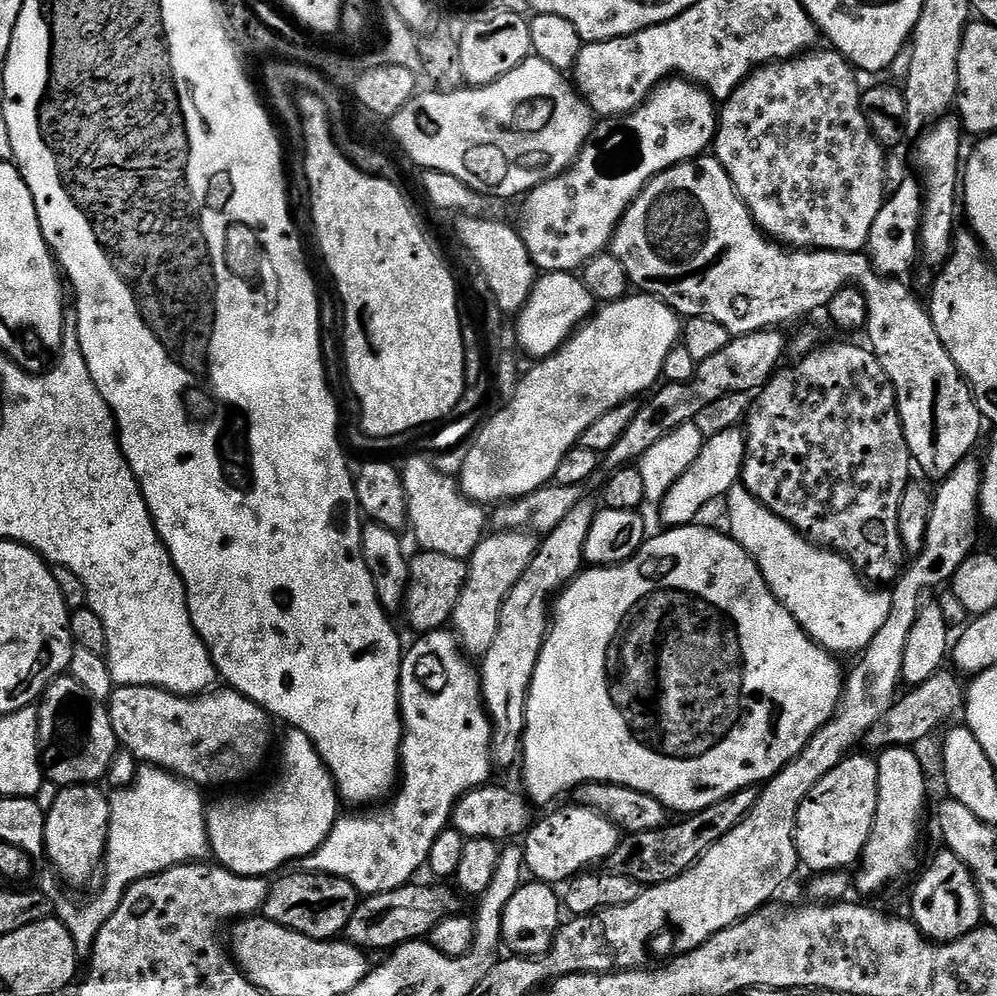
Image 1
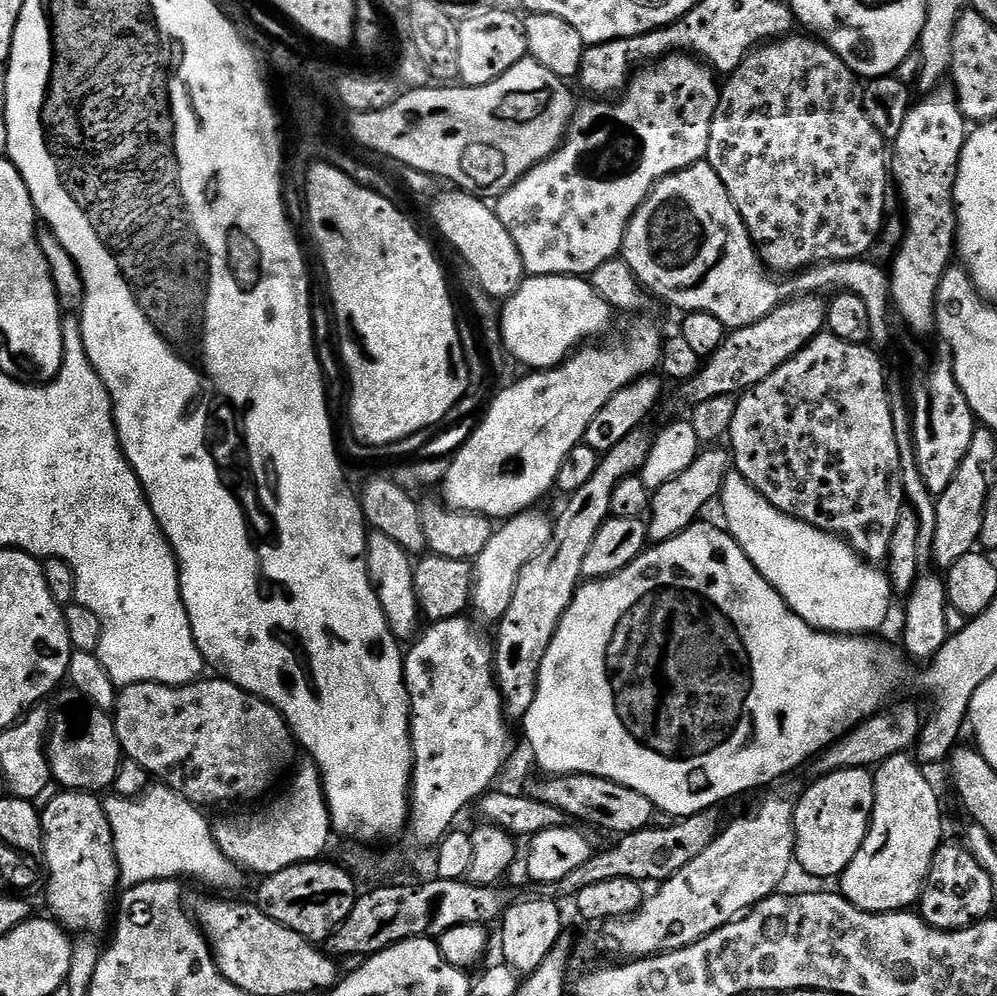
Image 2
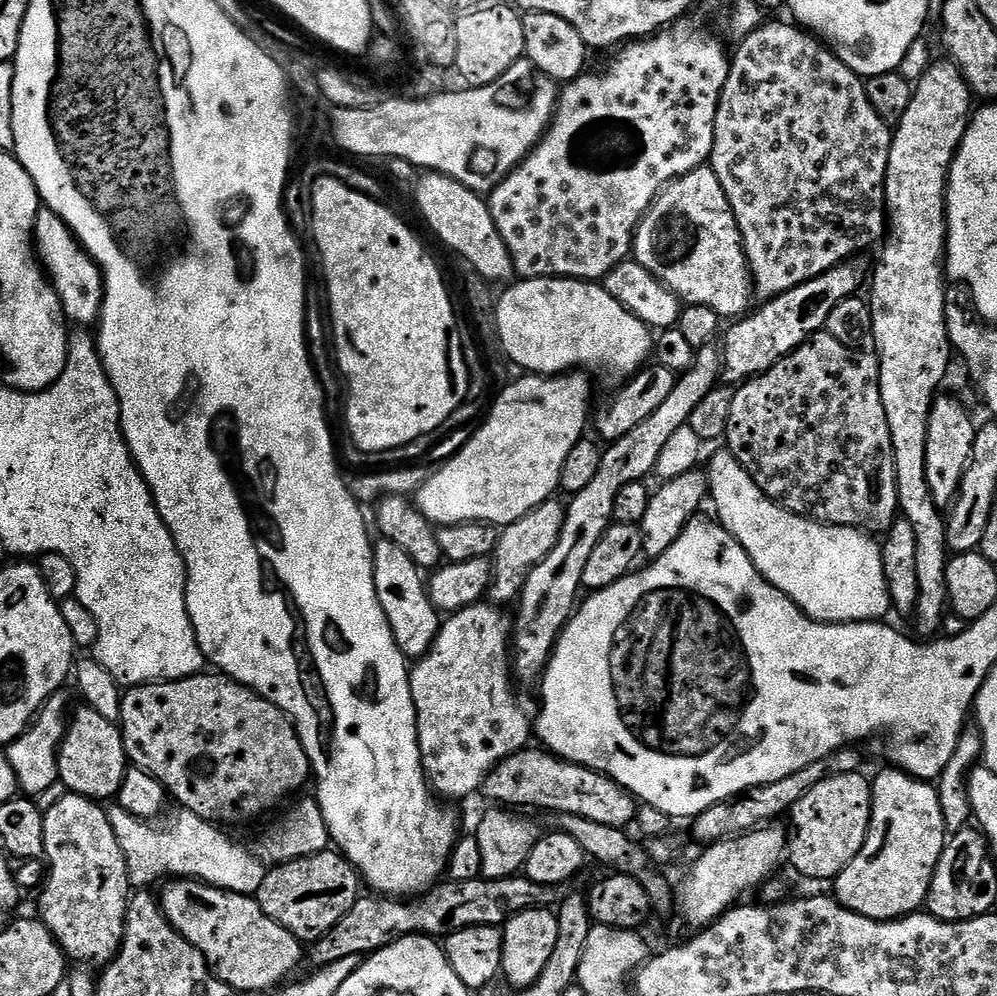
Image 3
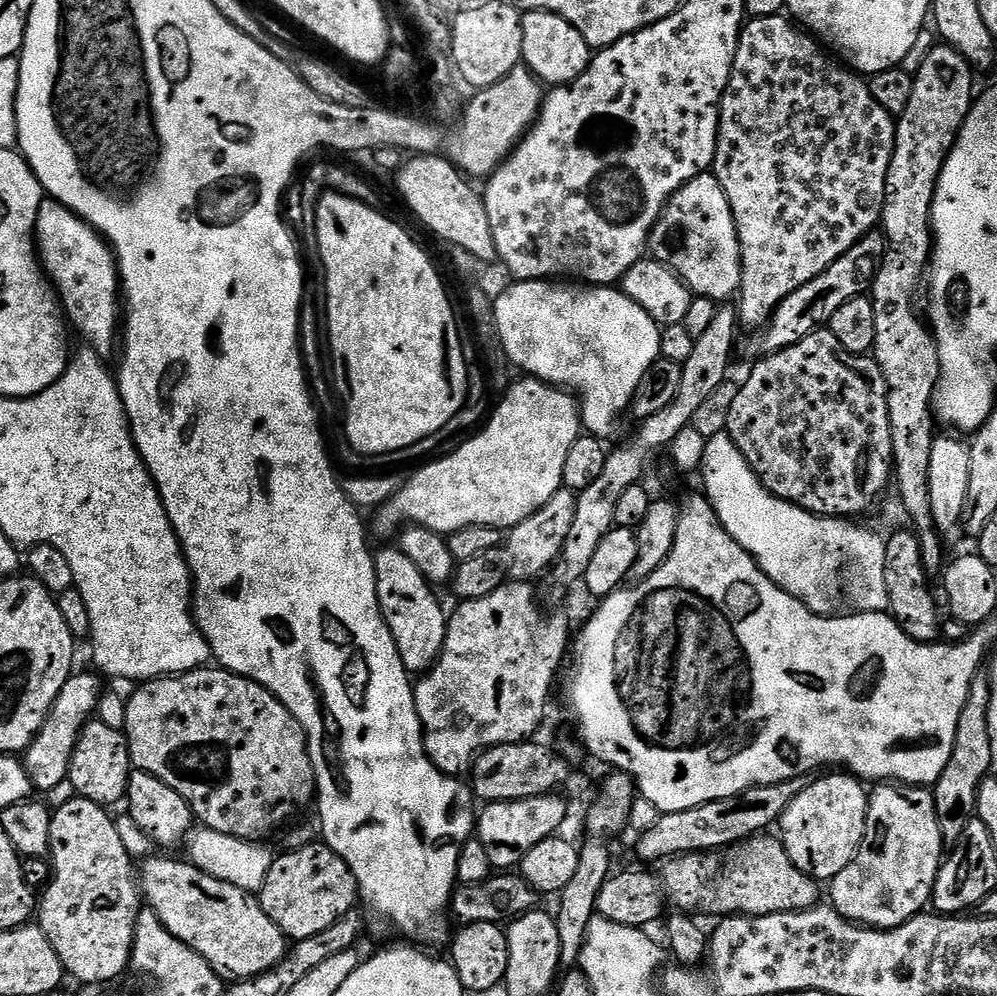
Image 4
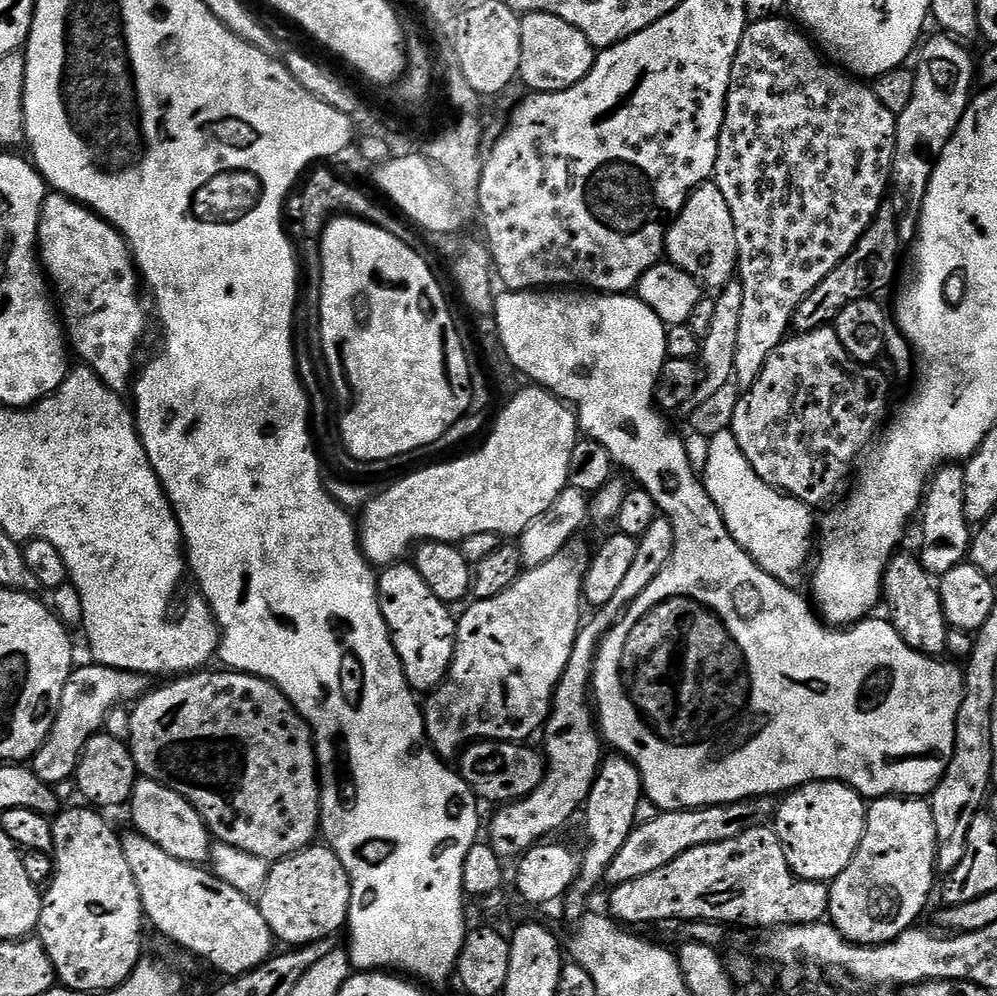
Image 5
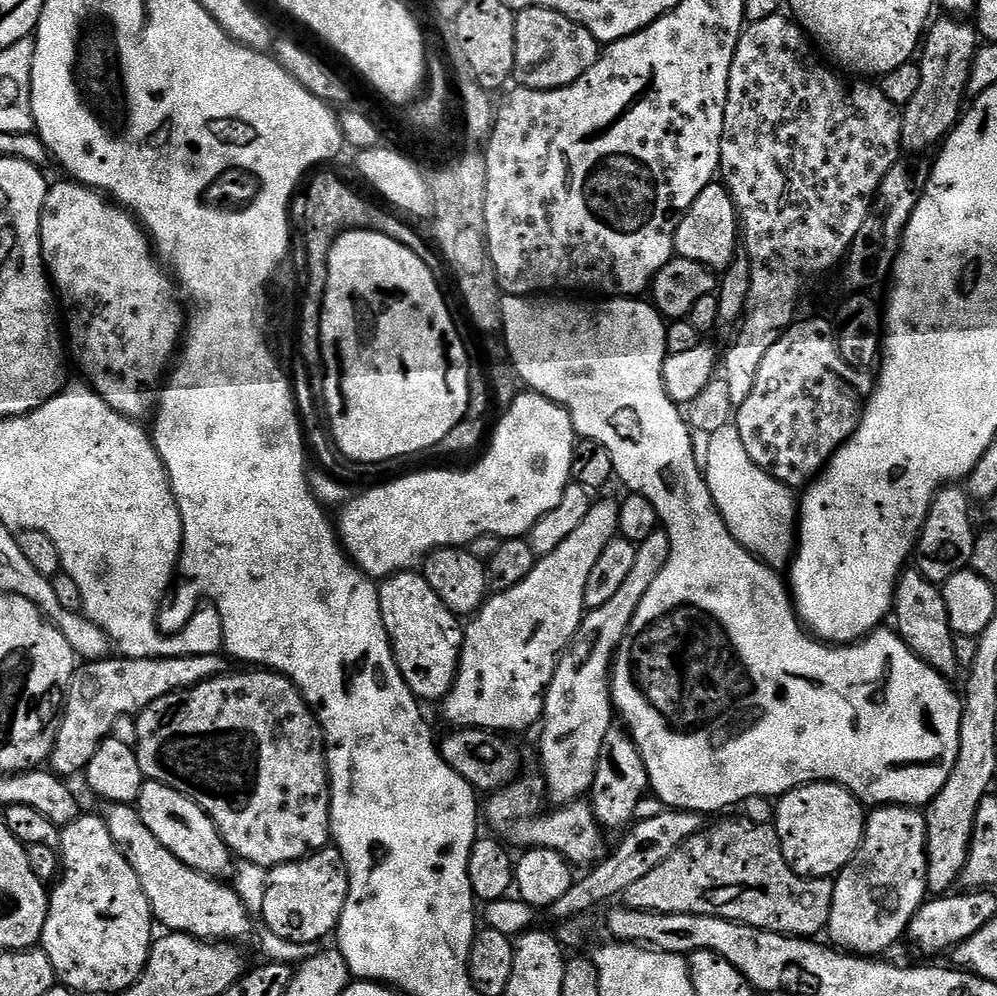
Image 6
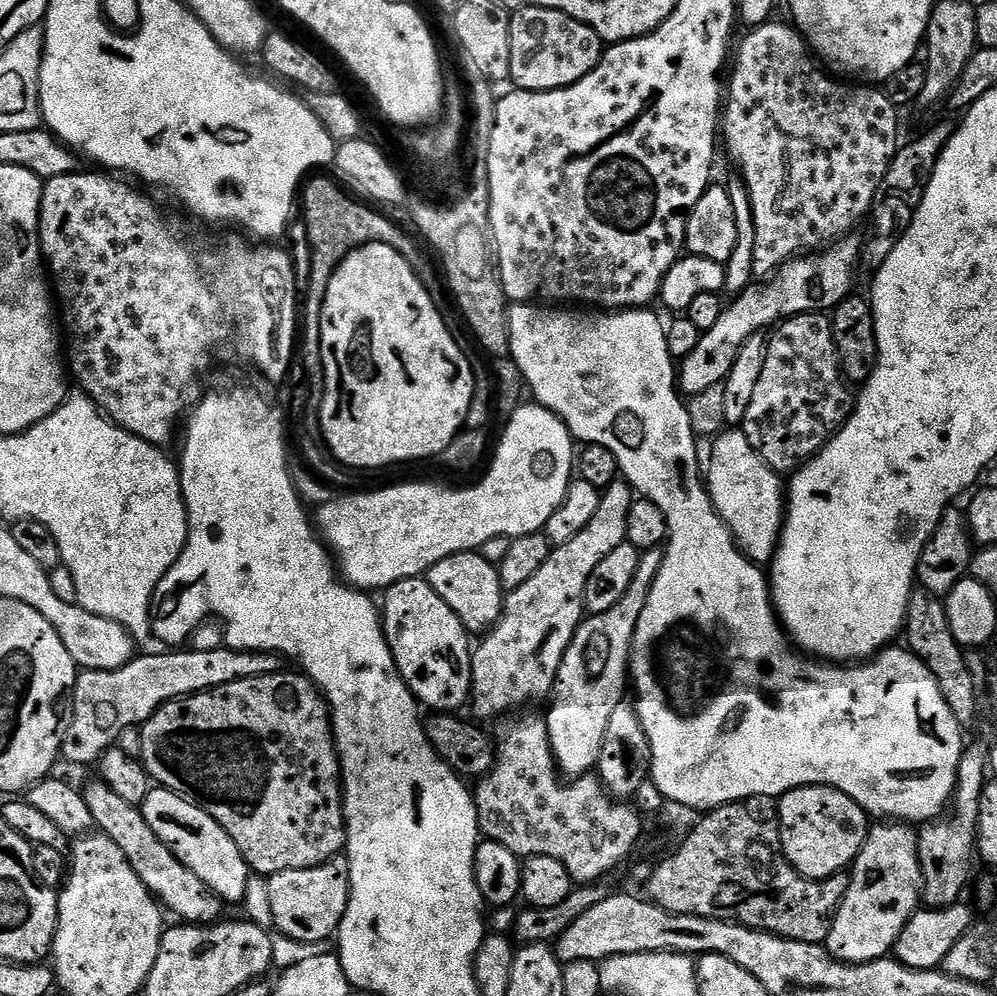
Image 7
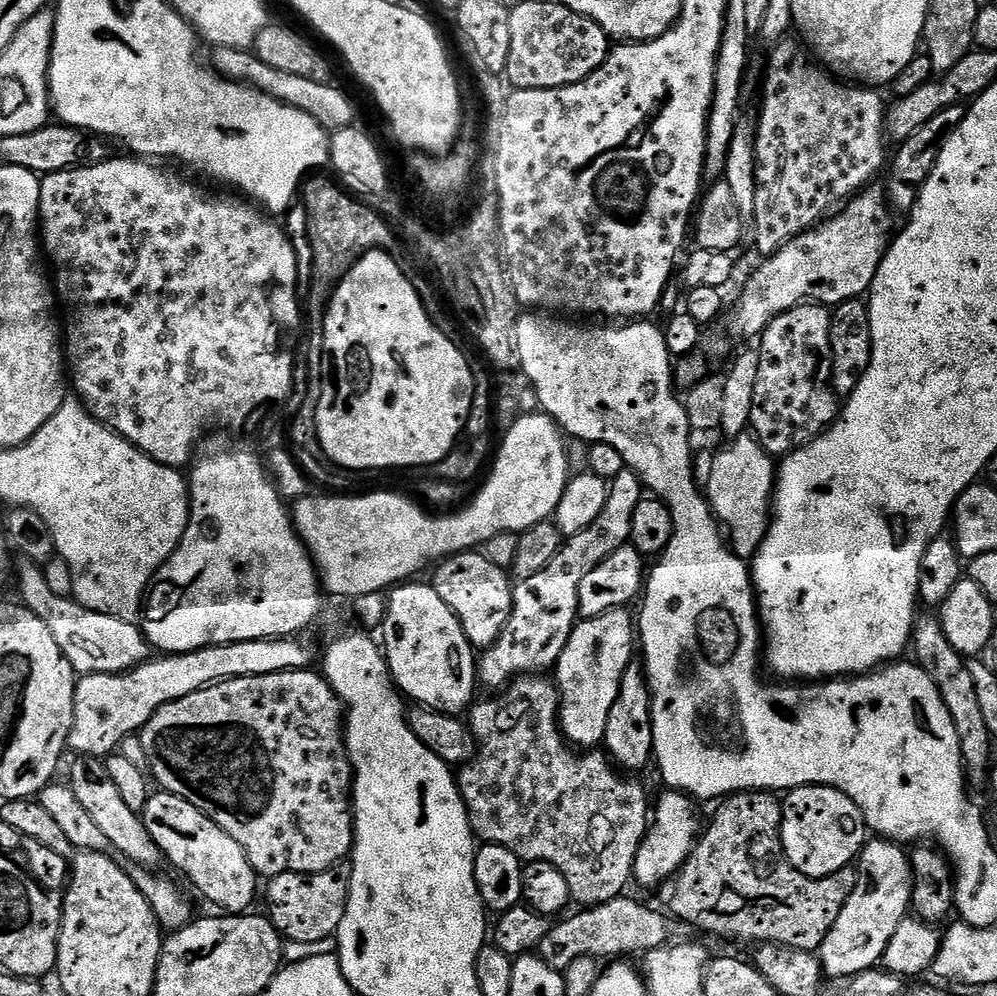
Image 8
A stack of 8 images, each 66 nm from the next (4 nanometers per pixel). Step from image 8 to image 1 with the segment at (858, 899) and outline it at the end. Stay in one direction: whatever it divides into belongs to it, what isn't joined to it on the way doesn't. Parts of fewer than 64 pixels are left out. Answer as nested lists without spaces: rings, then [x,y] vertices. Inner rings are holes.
[[[885,748],[875,757],[878,766],[878,806],[874,826],[864,847],[864,854],[854,872],[854,888],[864,896],[876,896],[883,888],[900,880],[916,864],[916,847],[920,844],[920,823],[928,804],[924,785],[924,768],[912,748]]]

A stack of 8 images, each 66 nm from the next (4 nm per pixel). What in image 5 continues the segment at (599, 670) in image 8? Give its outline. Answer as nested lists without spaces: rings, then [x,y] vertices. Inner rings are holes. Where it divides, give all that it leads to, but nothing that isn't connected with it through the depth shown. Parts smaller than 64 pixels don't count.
[[[662,514],[657,515],[656,521],[651,523],[646,529],[646,534],[642,534],[636,541],[636,549],[634,550],[634,563],[631,564],[629,572],[625,575],[624,581],[618,585],[618,591],[614,593],[614,598],[610,598],[610,602],[606,602],[601,608],[595,609],[591,614],[592,617],[583,621],[578,638],[574,642],[574,650],[570,650],[570,662],[566,662],[566,670],[562,674],[562,678],[558,682],[556,692],[552,695],[552,710],[548,714],[546,727],[543,729],[544,748],[543,755],[546,757],[546,771],[544,781],[541,782],[530,795],[525,796],[523,800],[509,803],[507,806],[501,807],[500,812],[492,820],[492,825],[487,825],[486,840],[492,845],[492,849],[502,858],[519,857],[528,851],[535,844],[541,843],[551,832],[556,832],[572,815],[579,813],[583,809],[584,804],[588,800],[590,790],[596,781],[596,775],[600,769],[600,761],[602,759],[602,737],[598,727],[597,717],[594,715],[594,704],[590,699],[590,689],[592,687],[592,671],[596,665],[596,653],[600,651],[600,643],[604,641],[610,629],[614,627],[617,620],[628,611],[629,606],[638,598],[638,594],[642,594],[642,590],[646,590],[646,586],[650,586],[650,582],[654,582],[654,578],[658,578],[658,574],[662,574],[662,570],[666,570],[666,566],[672,557],[674,550],[674,530],[672,523]]]

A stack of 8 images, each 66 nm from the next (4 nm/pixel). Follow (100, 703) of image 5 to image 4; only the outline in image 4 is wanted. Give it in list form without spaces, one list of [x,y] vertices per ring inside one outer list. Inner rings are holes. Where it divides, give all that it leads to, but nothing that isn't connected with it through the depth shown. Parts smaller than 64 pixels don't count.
[[[77,671],[68,677],[66,686],[58,694],[54,706],[50,710],[48,720],[38,730],[33,738],[32,745],[23,753],[22,763],[32,780],[33,789],[48,792],[51,788],[62,785],[68,778],[68,767],[74,754],[76,739],[80,736],[80,730],[88,723],[90,717],[100,705],[102,687],[88,672]]]

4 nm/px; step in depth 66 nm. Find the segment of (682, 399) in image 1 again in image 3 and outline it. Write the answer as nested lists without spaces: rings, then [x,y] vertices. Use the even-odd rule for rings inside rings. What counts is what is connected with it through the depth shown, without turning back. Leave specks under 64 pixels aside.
[[[857,254],[852,257],[851,260],[845,260],[843,264],[835,264],[833,268],[828,271],[822,273],[818,278],[814,278],[813,280],[807,280],[805,284],[799,284],[798,286],[794,286],[794,290],[786,290],[782,294],[778,294],[772,300],[765,300],[753,311],[751,314],[745,315],[743,318],[737,319],[735,321],[736,324],[733,326],[732,329],[725,331],[722,336],[722,380],[725,385],[728,386],[739,386],[744,383],[746,380],[753,380],[755,376],[760,376],[766,370],[770,370],[773,366],[777,364],[782,358],[786,358],[789,356],[791,352],[794,350],[798,350],[798,346],[802,346],[806,343],[811,336],[815,336],[816,333],[825,331],[828,327],[828,319],[830,318],[830,313],[834,311],[834,306],[838,306],[838,302],[842,302],[846,298],[850,298],[851,296],[857,295],[861,290],[860,287],[865,287],[866,281],[869,279],[870,276],[870,260],[868,264],[869,257],[864,254]]]

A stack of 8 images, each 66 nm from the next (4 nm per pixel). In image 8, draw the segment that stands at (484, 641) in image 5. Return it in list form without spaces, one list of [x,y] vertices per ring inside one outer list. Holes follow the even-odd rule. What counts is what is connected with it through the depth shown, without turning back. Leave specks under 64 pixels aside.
[[[624,467],[608,485],[608,497],[606,506],[602,506],[602,514],[598,514],[586,530],[567,537],[558,554],[554,554],[554,562],[550,562],[546,570],[515,585],[512,614],[504,632],[494,647],[487,649],[478,660],[478,680],[483,687],[485,684],[488,688],[496,688],[492,690],[503,690],[519,677],[544,674],[547,668],[548,671],[555,669],[572,629],[578,623],[578,590],[582,586],[582,578],[606,562],[614,550],[629,543],[630,522],[641,498],[640,479]]]

